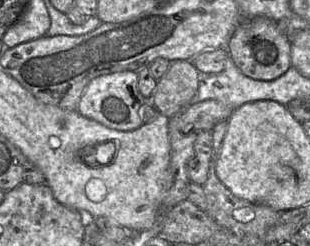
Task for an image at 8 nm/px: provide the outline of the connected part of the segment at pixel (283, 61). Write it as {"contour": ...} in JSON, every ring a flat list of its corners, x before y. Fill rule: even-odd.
{"contour":[[265,17,243,19,230,38,226,50,236,67,245,76,255,80,274,80,291,66,289,37,280,32,275,21]]}

